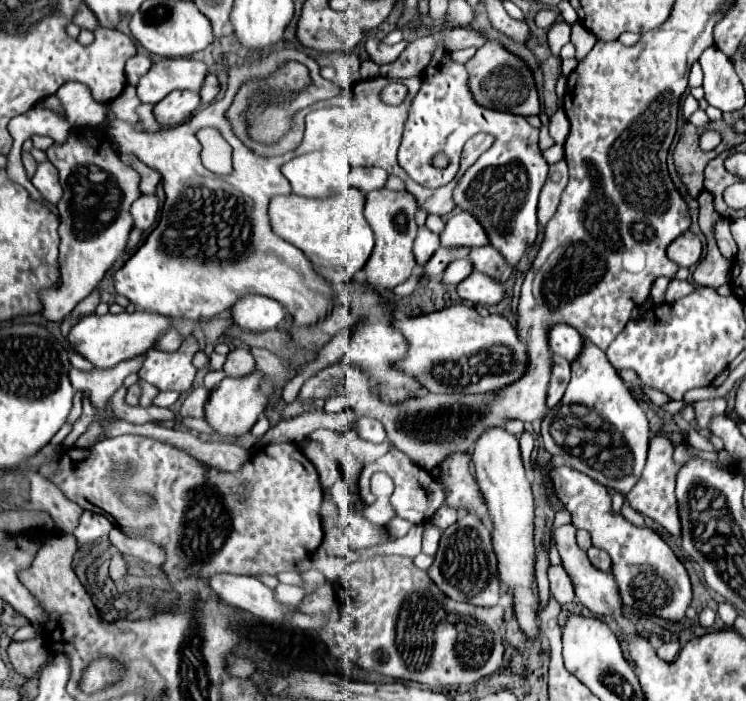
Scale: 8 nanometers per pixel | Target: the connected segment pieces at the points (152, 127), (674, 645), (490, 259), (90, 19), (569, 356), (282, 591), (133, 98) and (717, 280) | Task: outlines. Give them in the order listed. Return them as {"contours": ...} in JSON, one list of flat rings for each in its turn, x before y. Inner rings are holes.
{"contours":[[[141,105,139,113,141,113,141,125,143,125,145,131,159,131,161,129,159,121,153,115,153,107,151,105]],[[669,641,669,643,663,643,663,645,657,649,657,655,659,655,661,659,665,659,665,661,673,661,675,655,679,653,679,649,681,649,681,645,679,645,677,641]],[[493,245,471,249,469,257,473,261,475,271,487,273,487,275,491,275,503,283,513,275,513,265,509,265,507,259]],[[83,3,77,7,77,13,73,15,71,23,79,25,79,27,85,27,85,29,89,29,89,31,93,31,95,27,99,27,99,25,97,25,97,19,93,17,93,13,89,13,89,9,87,9]],[[553,325,549,331,549,345,555,355,573,363,583,351,583,337,569,325]],[[279,583,279,587,275,589,277,599,285,605,299,605,303,601,303,597,307,595,307,591,303,587,295,587,295,585,283,585]],[[127,85,125,91,111,103,111,109,113,113,117,115,117,119,129,123,129,125,137,125,139,123,139,115,137,115,137,107,141,105,137,93,135,93,135,87,133,85]],[[697,267,693,271,693,283,697,287,721,287,729,281,729,267]]]}

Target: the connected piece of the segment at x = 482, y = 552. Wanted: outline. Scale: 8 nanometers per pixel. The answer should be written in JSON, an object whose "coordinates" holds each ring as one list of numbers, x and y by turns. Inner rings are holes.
{"coordinates":[[471,513,461,515,457,523,443,531,435,563,429,567,429,577,447,597,455,601,473,603,479,607,497,605,501,595,501,581,497,575,497,557,493,551,489,527]]}

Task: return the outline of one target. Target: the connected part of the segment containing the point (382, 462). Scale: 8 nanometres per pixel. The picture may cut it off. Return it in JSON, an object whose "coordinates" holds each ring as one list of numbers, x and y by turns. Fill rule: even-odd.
{"coordinates":[[393,447,387,455,379,457,379,459,373,461,371,465,363,467,363,471,361,471,361,479,365,479,365,505,371,505,371,503,375,501,375,495,369,491,369,479,371,479,371,475,373,475,375,471,383,471,383,473,391,475,391,479,393,479,393,483,395,483,395,491,393,491,393,495,391,495,391,505,397,509,397,515,399,515,399,517,395,517,393,521,389,521,389,523,385,525,387,533,391,535,391,541,398,539,392,537,401,538,403,535,407,535,407,531,411,529,411,523,421,525,421,523,429,521,431,515,433,515,433,513,443,505,443,501,445,501,445,493,443,493,443,489,441,489,441,483,433,481,433,477,431,477,425,469,421,469,419,465,415,465,415,461,409,461,409,457,405,457,405,453,401,453,399,449]]}

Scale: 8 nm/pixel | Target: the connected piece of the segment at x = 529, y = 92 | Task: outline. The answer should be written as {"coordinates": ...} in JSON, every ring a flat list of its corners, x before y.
{"coordinates":[[487,41,481,49,477,49,477,53,465,63,465,69,469,73,469,91,477,105,523,117,539,113,539,97,531,71,519,57,505,51,497,41]]}

